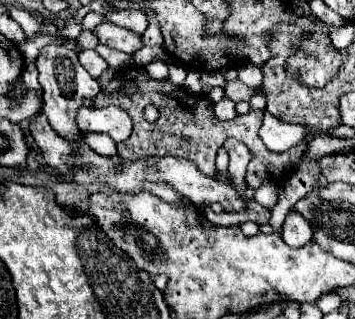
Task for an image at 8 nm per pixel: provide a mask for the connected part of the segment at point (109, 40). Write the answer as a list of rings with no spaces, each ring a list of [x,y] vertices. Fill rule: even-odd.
[[[101,23],[93,29],[93,33],[97,35],[101,45],[123,51],[123,53],[129,53],[129,55],[133,55],[137,49],[143,47],[141,37],[137,33],[127,31],[123,27],[117,27],[115,23]]]

